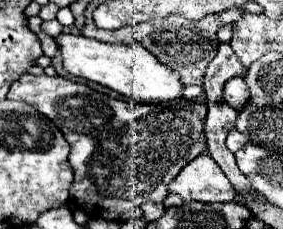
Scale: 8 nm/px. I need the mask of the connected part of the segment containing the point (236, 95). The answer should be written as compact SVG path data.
M235 77L235 79L227 81L223 95L225 95L225 101L227 101L233 109L237 109L237 111L241 111L241 109L247 105L249 97L251 97L251 93L247 91L247 83L245 83L243 77Z

